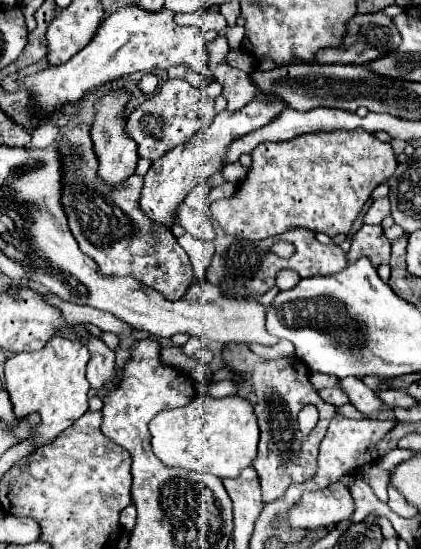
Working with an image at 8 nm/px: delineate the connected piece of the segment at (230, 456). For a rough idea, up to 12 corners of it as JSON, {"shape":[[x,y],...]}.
{"shape":[[198,394],[150,420],[170,468],[238,478],[258,448],[248,400]]}

